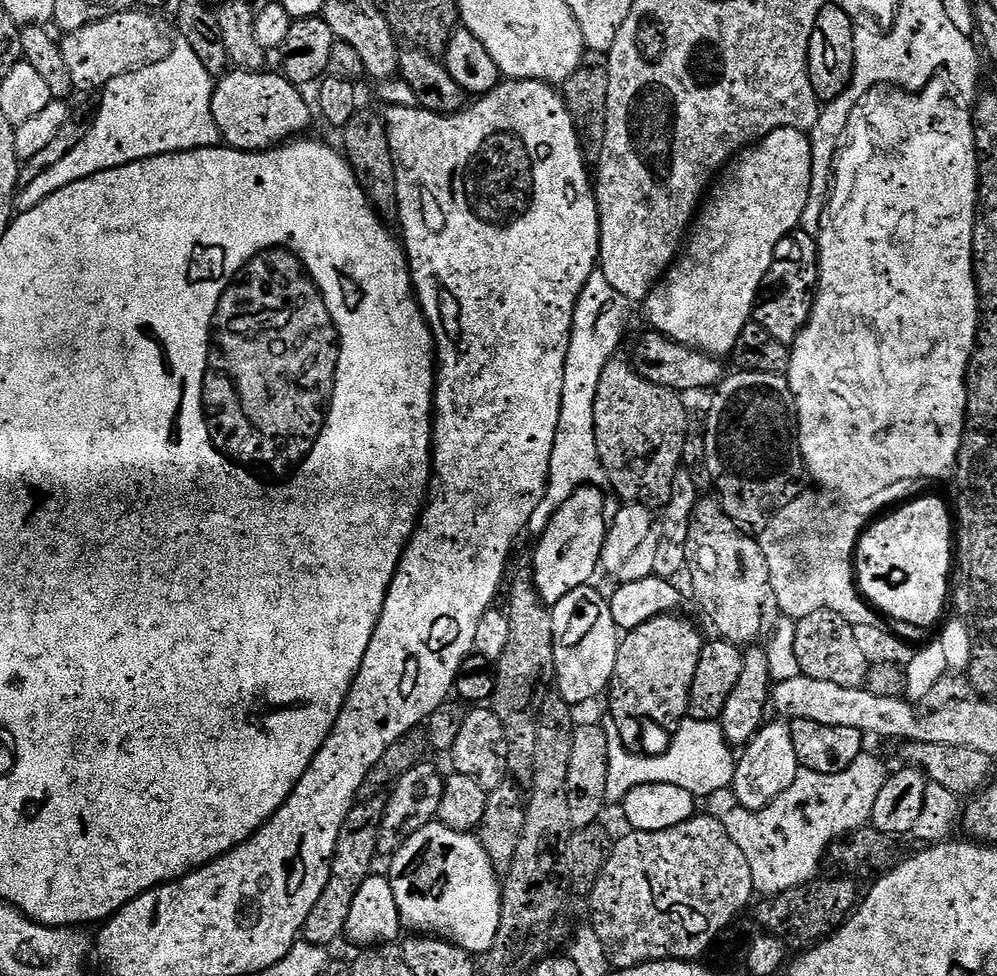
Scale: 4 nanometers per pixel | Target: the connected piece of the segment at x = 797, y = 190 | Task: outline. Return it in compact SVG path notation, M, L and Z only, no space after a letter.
M779 128L739 153L734 162L719 173L710 192L713 200L703 201L694 221L695 231L687 237L686 247L665 272L664 279L643 301L642 308L648 311L648 320L652 323L649 325L678 344L721 358L727 357L738 342L738 334L742 334L744 327L753 319L760 283L776 258L778 242L800 227L810 188L811 142L803 132Z

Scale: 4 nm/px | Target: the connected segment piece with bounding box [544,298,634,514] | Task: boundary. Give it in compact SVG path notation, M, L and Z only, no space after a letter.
M582 298L576 304L576 313L572 319L572 337L570 338L570 350L566 354L566 370L564 371L564 381L562 382L562 394L564 401L562 402L562 410L558 418L558 434L554 434L554 450L550 454L550 474L548 475L548 491L544 493L544 504L549 508L549 513L557 513L561 504L570 498L572 494L584 485L603 485L606 477L604 474L604 467L600 464L600 455L598 454L598 442L594 438L594 422L592 415L594 414L594 406L592 403L596 401L598 394L598 382L602 382L602 370L606 370L606 366L617 355L616 352L620 348L620 339L624 336L624 331L628 328L628 319L632 316L632 308L634 308L633 301L625 300L623 298L611 298L612 300L588 300L589 298Z

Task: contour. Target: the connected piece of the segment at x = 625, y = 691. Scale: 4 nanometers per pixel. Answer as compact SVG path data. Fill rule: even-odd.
M669 614L659 616L650 622L646 622L642 626L638 626L633 632L627 633L620 641L620 663L616 670L616 678L610 685L610 697L612 696L612 710L610 717L617 723L618 733L622 736L622 742L631 750L639 750L641 753L649 756L662 755L672 746L673 733L680 726L680 721L689 715L688 703L692 698L692 687L698 670L698 662L700 661L700 652L706 643L705 637L700 637L700 632L688 620L683 620L680 614Z

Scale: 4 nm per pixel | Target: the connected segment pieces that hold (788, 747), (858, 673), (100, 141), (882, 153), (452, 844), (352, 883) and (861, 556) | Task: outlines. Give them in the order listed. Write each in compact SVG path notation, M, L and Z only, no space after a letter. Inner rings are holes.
M765 723L743 752L739 757L736 777L732 779L730 790L738 798L738 802L746 806L746 810L758 812L768 804L773 804L783 792L790 790L794 778L802 770L798 762L798 754L794 754L792 729L787 723Z
M830 610L818 614L806 614L806 618L795 621L796 633L792 636L792 656L803 675L818 678L821 682L835 682L837 686L863 688L869 682L870 665L854 638L854 625L846 622Z
M185 42L177 43L162 62L114 78L103 89L99 97L100 113L96 120L94 116L82 142L78 142L62 162L38 174L34 182L23 185L18 196L19 211L34 210L38 202L70 186L70 182L82 182L111 168L171 152L217 147L222 137L212 113L213 89L214 76L207 72L198 55Z
M948 78L932 79L920 91L869 92L848 120L850 135L835 163L831 196L818 235L820 281L816 287L816 301L808 325L798 334L796 343L791 345L792 357L786 375L798 410L799 455L804 455L809 474L826 491L837 492L844 502L870 501L890 486L907 485L908 480L940 480L955 469L960 453L964 418L968 415L968 365L972 363L976 332L980 328L980 294L976 290L976 266L972 263L974 226L980 199L980 157L976 154L971 111L967 107L964 109L955 98L954 85Z
M433 822L411 836L391 860L392 869L387 870L386 877L393 886L401 925L416 928L412 930L427 930L433 937L450 938L452 943L471 954L489 952L496 941L502 914L502 880L473 833L450 830L442 823Z
M380 798L366 800L357 803L348 812L336 843L336 856L332 859L332 873L326 882L326 890L322 890L322 898L314 902L314 910L310 910L310 918L306 918L304 923L302 936L307 943L328 948L345 935L351 903L354 902L359 887L373 871L372 863L380 852L380 827L384 817L384 805L385 801Z
M920 496L905 508L899 508L880 518L885 520L877 524L875 521L860 537L854 561L858 587L864 599L887 619L889 616L916 628L928 628L943 614L944 603L950 600L950 577L954 572L954 516L949 505L947 508L936 496Z

